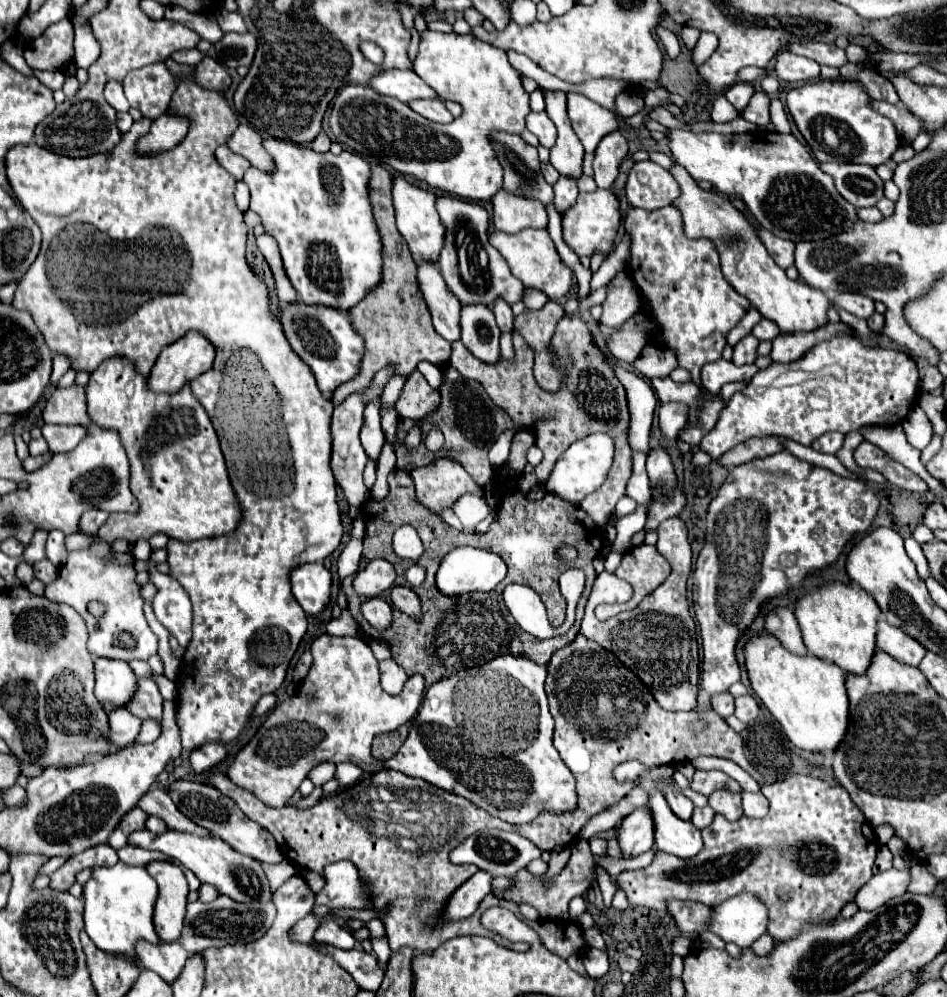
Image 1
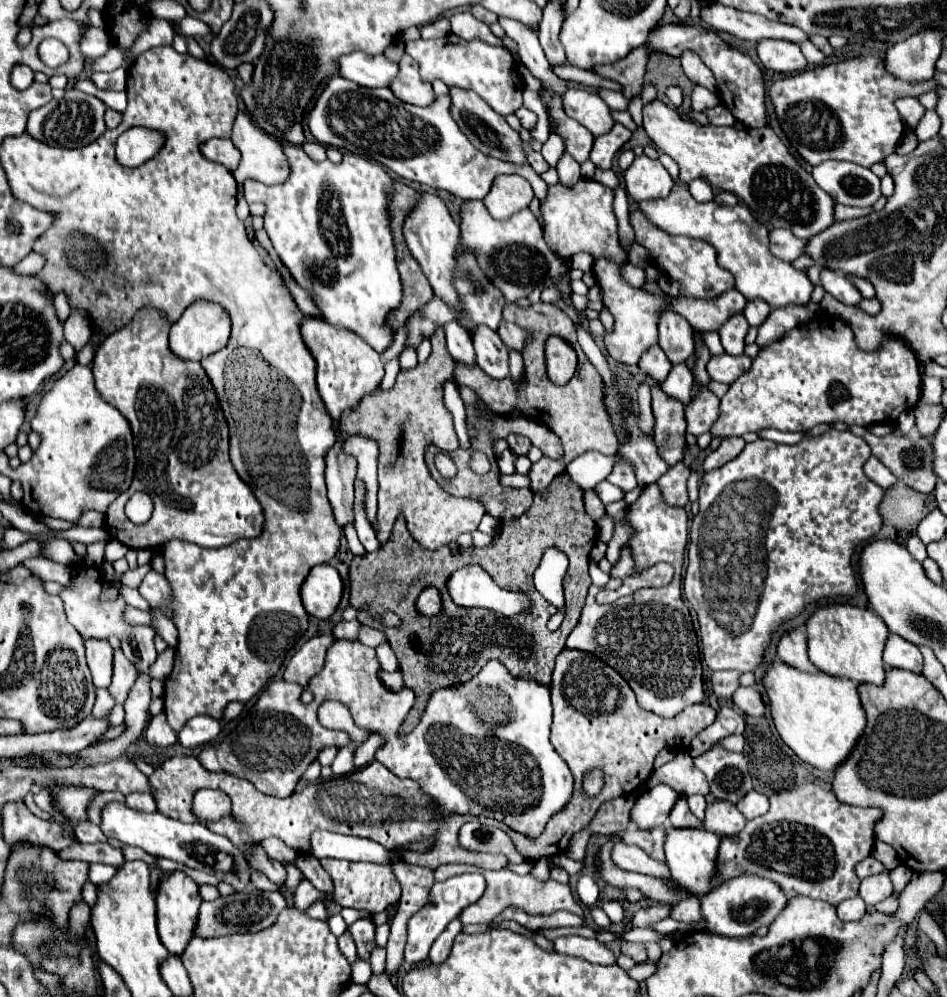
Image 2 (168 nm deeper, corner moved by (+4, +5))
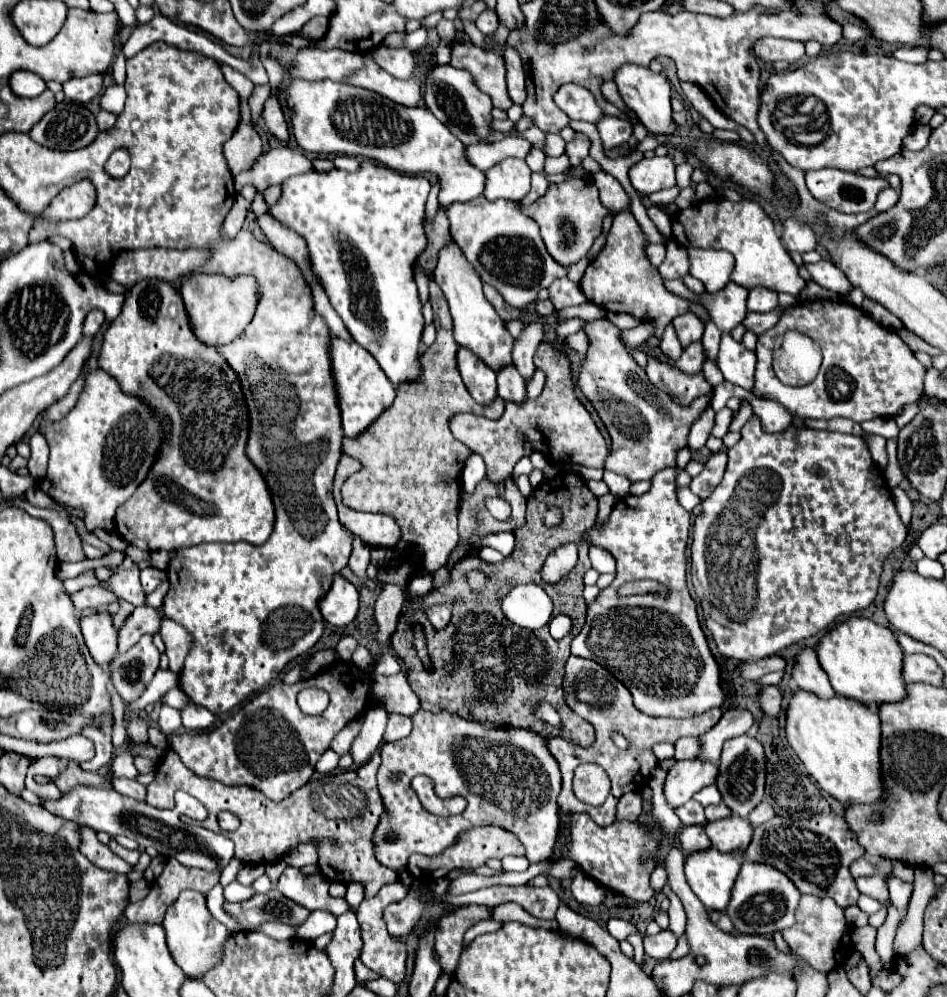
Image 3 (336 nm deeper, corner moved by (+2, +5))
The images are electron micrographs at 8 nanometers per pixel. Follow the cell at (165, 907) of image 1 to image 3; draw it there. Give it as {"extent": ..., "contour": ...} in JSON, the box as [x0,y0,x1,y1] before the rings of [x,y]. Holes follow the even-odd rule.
{"extent":[162,891,230,977],"contour":[[[196,891],[180,893],[176,903],[166,909],[162,925],[166,929],[166,943],[174,961],[188,977],[202,977],[208,969],[212,969],[220,961],[220,945],[230,935],[230,931],[208,911],[206,897]]]}

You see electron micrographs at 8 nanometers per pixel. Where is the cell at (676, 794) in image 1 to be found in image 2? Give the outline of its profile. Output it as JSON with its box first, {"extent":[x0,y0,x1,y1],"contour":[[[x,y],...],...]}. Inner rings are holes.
{"extent":[670,797,702,829],"contour":[[[682,797],[682,799],[674,805],[674,809],[672,809],[672,813],[670,813],[670,825],[676,827],[676,829],[700,829],[700,827],[702,827],[702,821],[696,819],[696,817],[690,813],[690,809],[688,809],[684,797]]]}

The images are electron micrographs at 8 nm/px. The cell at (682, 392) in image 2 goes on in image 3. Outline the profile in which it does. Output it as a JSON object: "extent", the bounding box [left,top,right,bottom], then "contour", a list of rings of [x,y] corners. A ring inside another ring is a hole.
{"extent":[674,343,704,373],"contour":[[[692,343],[688,345],[680,359],[674,363],[676,369],[680,369],[682,373],[700,373],[702,369],[702,363],[704,363],[704,349],[702,349],[702,343]]]}

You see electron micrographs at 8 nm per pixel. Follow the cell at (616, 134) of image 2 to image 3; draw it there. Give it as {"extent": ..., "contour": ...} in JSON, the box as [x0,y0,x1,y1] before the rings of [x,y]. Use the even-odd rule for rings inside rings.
{"extent":[596,115,632,149],"contour":[[[604,115],[598,123],[596,123],[600,137],[602,137],[602,147],[606,149],[614,149],[622,143],[628,141],[628,137],[632,137],[632,125],[630,121],[624,119],[616,119],[610,115]]]}

